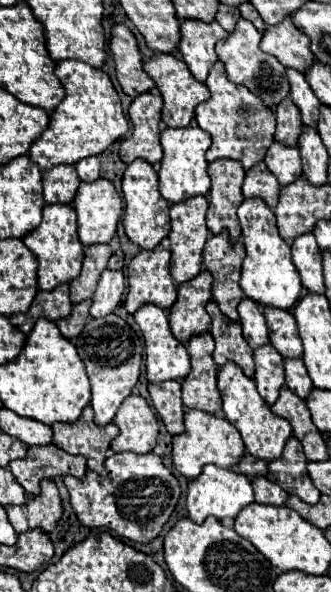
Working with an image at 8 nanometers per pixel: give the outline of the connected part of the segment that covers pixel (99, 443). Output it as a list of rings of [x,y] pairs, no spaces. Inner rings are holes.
[[[90,406],[84,408],[82,416],[70,424],[52,424],[54,438],[52,444],[70,452],[82,454],[88,458],[88,468],[102,474],[104,472],[104,452],[110,448],[110,442],[118,436],[116,424],[96,426],[94,412]]]

